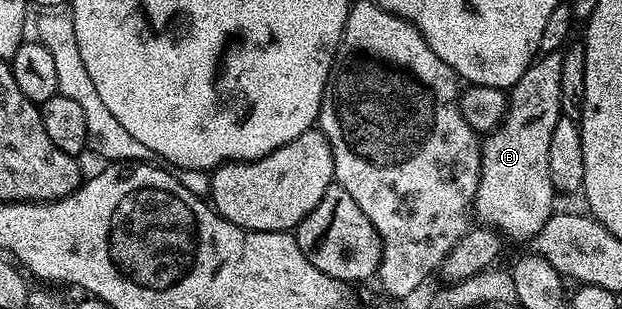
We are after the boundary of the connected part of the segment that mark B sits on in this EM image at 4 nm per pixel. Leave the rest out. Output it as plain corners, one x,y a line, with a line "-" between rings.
548,52
531,61
514,88
510,89
507,112
498,128
486,133
479,158
479,185
475,191
473,216
480,225
494,228
500,236
511,240
530,241
553,215
551,203
557,192
551,185
549,170
549,140
561,115
561,66
563,52

